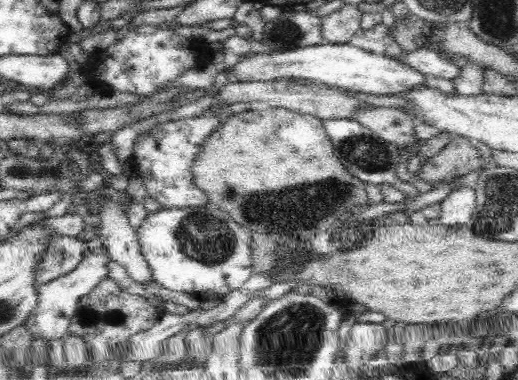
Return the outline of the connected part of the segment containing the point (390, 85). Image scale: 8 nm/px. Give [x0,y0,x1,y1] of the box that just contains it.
[224,42,435,96]

